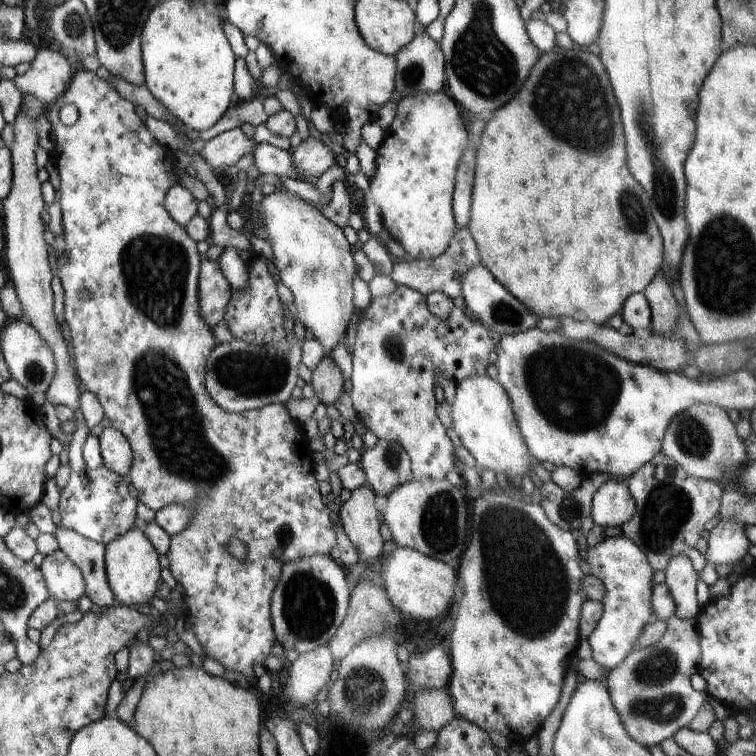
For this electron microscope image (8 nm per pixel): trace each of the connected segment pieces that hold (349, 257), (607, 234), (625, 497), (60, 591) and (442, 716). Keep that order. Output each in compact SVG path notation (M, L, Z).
M276 190L269 196L256 193L251 214L254 214L260 225L266 228L268 234L266 240L271 244L273 261L278 267L281 283L294 295L298 322L314 334L314 338L326 352L334 350L340 342L345 344L347 328L355 313L353 280L357 274L357 268L353 253L350 252L351 244L346 240L342 229L326 219L310 202L282 190Z
M559 49L550 51L549 53L543 53L542 56L536 61L536 64L532 67L530 76L526 79L524 86L520 89L520 92L516 94L516 98L512 102L506 103L504 108L496 110L494 112L494 118L486 124L486 130L484 130L484 136L480 138L480 146L478 146L478 156L476 156L476 176L474 176L474 190L472 190L472 206L470 207L471 221L468 226L471 232L472 238L474 238L477 244L479 255L481 256L481 263L492 273L492 276L496 277L496 280L500 281L500 284L504 285L504 288L508 289L526 308L529 308L538 318L550 317L550 318L562 318L562 316L570 316L574 320L580 322L584 320L592 320L594 324L606 325L609 318L621 314L623 304L625 300L634 293L642 293L643 290L652 282L654 275L661 270L663 264L663 238L659 231L658 225L652 216L649 198L646 191L634 178L632 174L628 172L628 164L626 164L626 140L624 140L624 132L622 132L622 122L620 122L620 110L618 110L618 104L616 104L616 98L614 98L614 92L612 92L612 86L610 86L610 80L608 80L608 74L600 62L598 56L590 54L590 52L584 52L584 50L572 50Z
M620 481L605 482L593 496L591 517L600 526L622 526L636 510L634 497Z
M59 548L43 558L39 569L50 599L76 604L85 594L86 585L81 570Z
M446 688L420 689L414 693L414 720L411 728L439 731L454 717L452 699Z

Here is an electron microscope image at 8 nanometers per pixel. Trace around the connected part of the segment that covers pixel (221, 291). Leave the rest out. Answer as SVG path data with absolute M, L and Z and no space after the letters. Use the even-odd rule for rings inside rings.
M203 256L198 286L199 311L201 317L209 329L214 329L218 322L222 322L226 312L226 307L228 306L228 301L231 297L230 283L226 280L226 278L224 278L217 260L210 261Z

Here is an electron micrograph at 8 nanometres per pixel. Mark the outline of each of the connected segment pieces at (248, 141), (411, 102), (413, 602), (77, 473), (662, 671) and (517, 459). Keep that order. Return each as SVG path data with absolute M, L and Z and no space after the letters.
M238 127L206 141L199 155L212 170L218 170L222 166L236 166L238 160L250 150L254 150L256 145L253 135L248 137Z
M446 90L436 91L435 93L418 93L409 97L404 97L397 102L397 111L393 122L387 128L386 136L381 142L379 149L376 151L376 170L373 177L369 180L370 198L375 202L380 210L380 216L384 228L388 230L392 238L397 240L404 250L416 260L420 259L433 259L439 257L446 252L454 233L457 231L457 224L453 215L453 190L455 189L455 176L457 173L458 165L464 152L467 151L469 131L467 126L463 123L460 112L458 112L458 104L448 94Z
M398 547L383 563L377 568L383 587L402 615L414 616L418 620L434 620L446 610L455 608L460 580L457 571L448 564L408 547Z
M104 465L95 469L72 470L66 486L61 490L57 506L61 518L59 527L75 530L84 538L105 545L136 526L139 521L136 506L138 500L127 478L108 470Z
M674 614L667 620L667 629L660 642L649 647L634 648L609 672L606 687L630 738L650 748L660 745L666 738L672 738L678 730L694 720L708 698L707 693L696 691L690 685L690 675L697 672L700 661L697 616L681 619Z
M486 374L460 381L456 386L451 410L454 430L460 436L464 448L476 459L476 468L480 472L502 472L508 476L508 481L532 475L532 465L538 460L528 450L528 445L516 424L509 396L497 380Z

